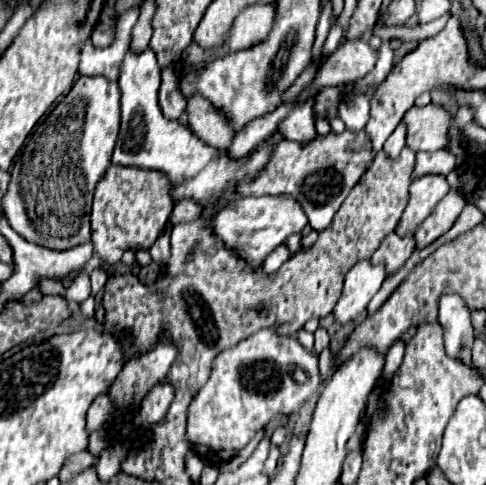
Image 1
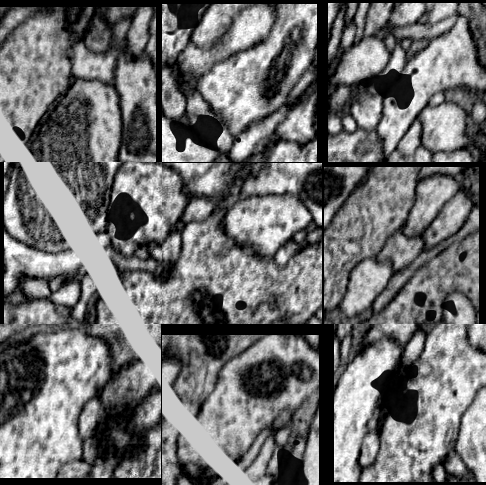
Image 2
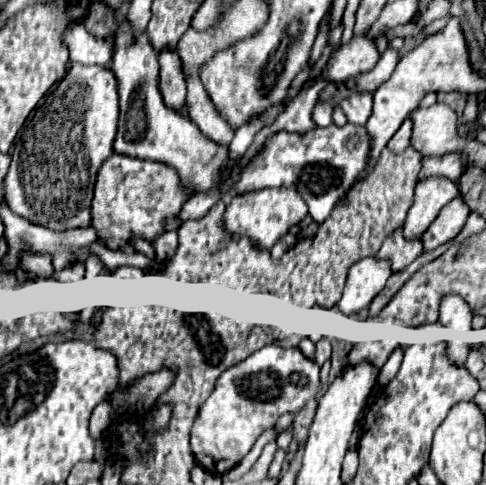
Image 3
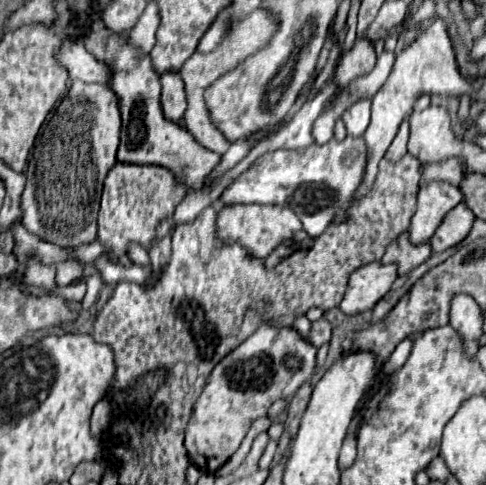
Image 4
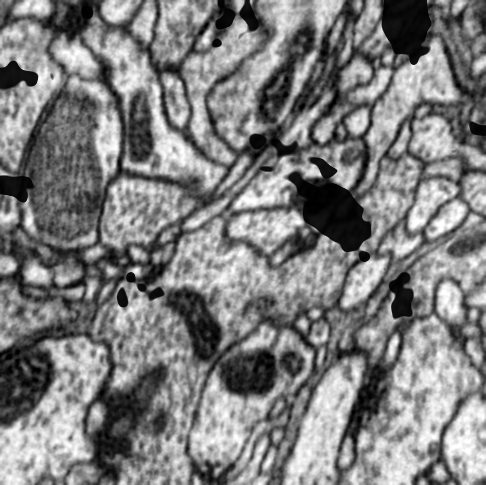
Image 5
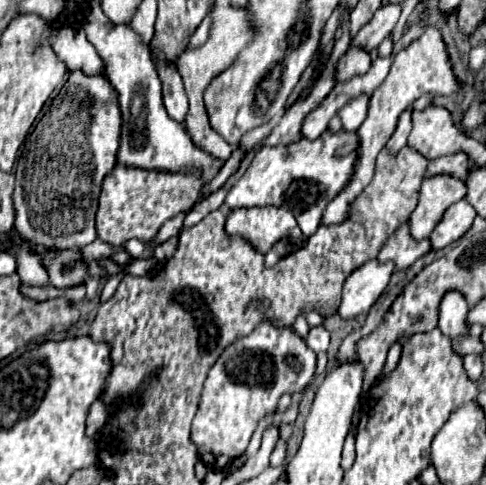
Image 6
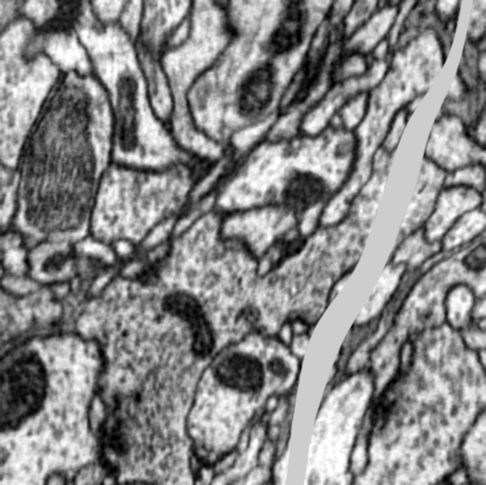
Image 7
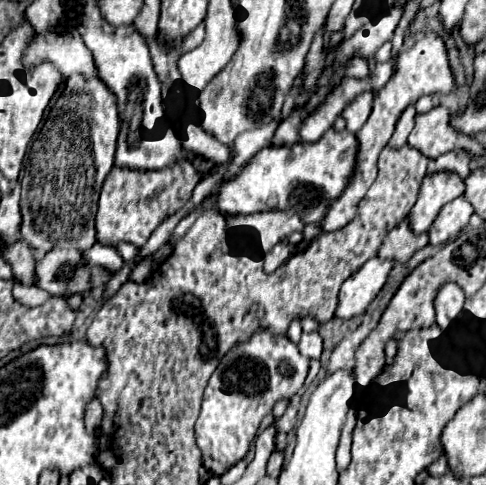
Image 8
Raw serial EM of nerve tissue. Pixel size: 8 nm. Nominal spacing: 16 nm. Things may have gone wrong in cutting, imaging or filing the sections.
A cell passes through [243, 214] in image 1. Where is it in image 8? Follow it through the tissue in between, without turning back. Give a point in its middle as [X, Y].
[269, 228]

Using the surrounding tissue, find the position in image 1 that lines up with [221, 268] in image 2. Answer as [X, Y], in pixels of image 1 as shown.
[209, 268]

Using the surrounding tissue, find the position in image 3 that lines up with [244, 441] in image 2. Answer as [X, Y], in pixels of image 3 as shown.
[244, 444]

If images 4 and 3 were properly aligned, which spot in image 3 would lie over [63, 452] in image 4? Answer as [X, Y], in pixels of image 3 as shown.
[60, 453]

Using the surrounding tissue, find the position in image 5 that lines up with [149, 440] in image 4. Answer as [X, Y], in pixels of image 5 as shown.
[151, 446]

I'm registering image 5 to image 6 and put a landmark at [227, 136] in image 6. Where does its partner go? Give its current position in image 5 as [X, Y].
[232, 144]

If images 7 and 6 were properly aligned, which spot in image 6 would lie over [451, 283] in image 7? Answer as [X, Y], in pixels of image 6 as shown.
[443, 287]

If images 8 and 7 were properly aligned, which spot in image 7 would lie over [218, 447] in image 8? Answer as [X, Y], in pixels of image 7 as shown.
[211, 437]

